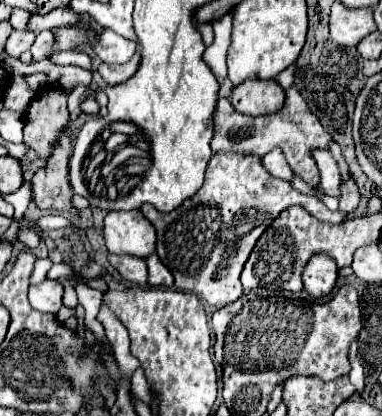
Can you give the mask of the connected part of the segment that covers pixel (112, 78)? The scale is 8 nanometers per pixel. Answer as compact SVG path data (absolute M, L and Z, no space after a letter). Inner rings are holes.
M135 53L127 63L123 65L107 65L107 63L101 63L99 65L99 73L101 77L109 83L109 85L119 85L119 83L125 83L137 69L139 69L139 61L141 61L141 55Z

